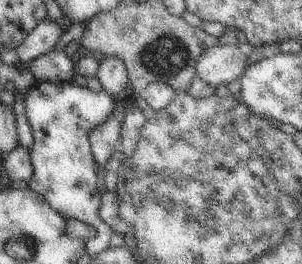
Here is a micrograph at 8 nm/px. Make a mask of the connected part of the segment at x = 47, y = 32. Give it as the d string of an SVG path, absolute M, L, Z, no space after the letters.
M45 18L25 37L16 52L23 63L31 63L41 55L53 51L63 36L66 34L57 21Z

